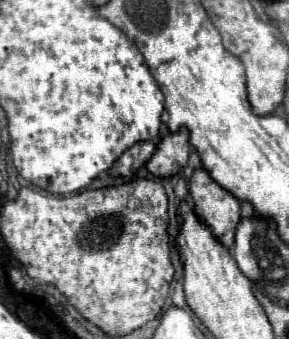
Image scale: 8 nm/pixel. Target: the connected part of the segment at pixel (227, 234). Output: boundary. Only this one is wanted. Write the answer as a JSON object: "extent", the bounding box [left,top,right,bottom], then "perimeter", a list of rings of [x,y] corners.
{"extent":[189,169,241,249],"perimeter":[[[205,169],[193,173],[189,193],[199,219],[211,229],[221,245],[231,249],[237,223],[241,221],[241,203],[229,191],[219,187]]]}

